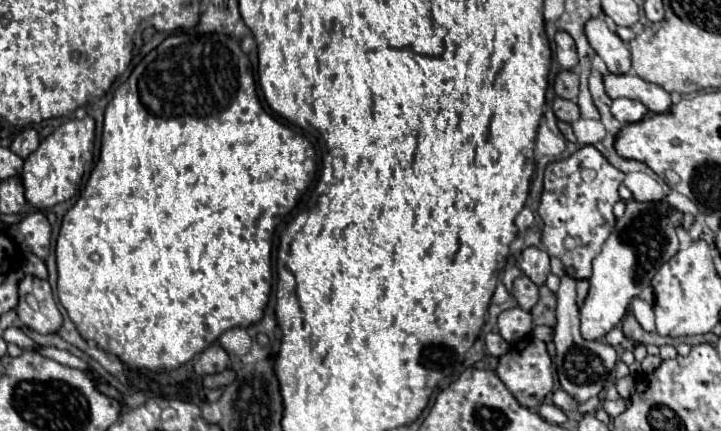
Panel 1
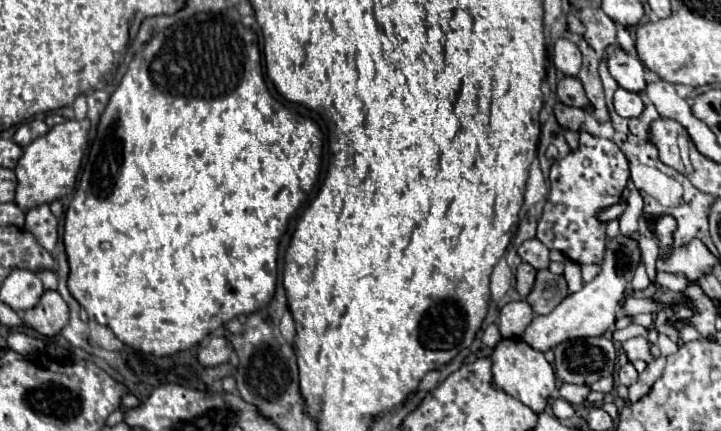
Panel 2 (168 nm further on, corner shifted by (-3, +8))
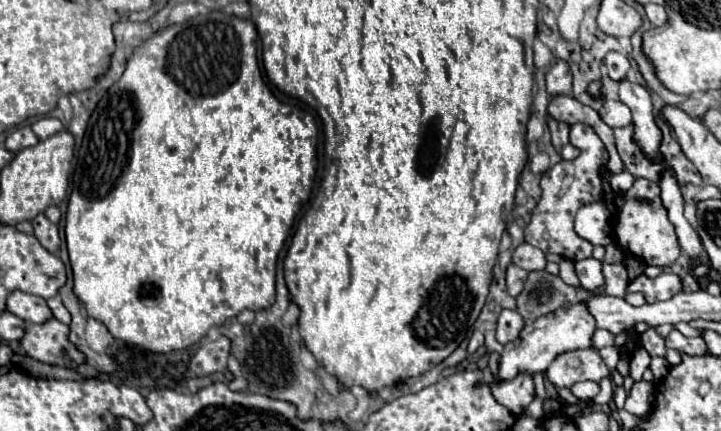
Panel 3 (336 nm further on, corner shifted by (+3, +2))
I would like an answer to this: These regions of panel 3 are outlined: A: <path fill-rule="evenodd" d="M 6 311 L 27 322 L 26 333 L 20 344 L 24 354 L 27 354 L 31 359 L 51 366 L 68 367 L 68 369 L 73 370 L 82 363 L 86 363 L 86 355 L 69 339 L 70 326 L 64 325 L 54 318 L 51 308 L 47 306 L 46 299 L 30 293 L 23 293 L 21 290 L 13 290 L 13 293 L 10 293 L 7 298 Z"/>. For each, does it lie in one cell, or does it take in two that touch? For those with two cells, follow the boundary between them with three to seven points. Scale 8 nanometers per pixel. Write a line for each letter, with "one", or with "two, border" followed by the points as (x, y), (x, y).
A: two, border (53, 318), (51, 317), (40, 324), (27, 323)

